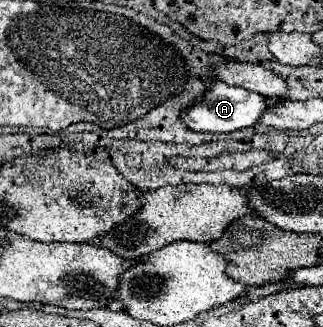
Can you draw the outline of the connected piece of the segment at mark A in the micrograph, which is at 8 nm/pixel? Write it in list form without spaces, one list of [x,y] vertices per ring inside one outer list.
[[[212,80],[212,84],[206,88],[204,96],[196,104],[182,110],[180,118],[194,132],[218,132],[218,134],[222,134],[222,132],[236,132],[236,130],[254,126],[256,120],[260,118],[260,114],[264,114],[266,106],[268,106],[268,102],[264,100],[264,96],[260,96],[256,92],[238,88],[238,86],[228,86],[220,80]]]

